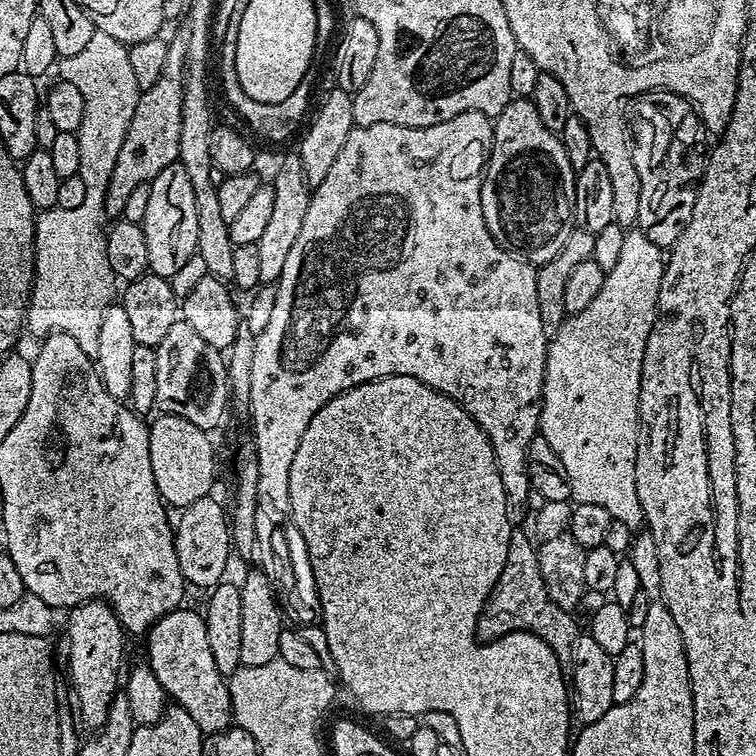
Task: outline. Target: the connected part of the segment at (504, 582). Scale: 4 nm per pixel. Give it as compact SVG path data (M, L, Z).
M514 538L506 550L506 561L502 566L498 582L492 587L490 595L476 620L476 636L481 643L488 643L506 633L532 631L544 638L555 650L555 656L562 664L571 663L572 645L577 635L574 616L562 610L550 598L545 580L538 566L535 543L529 539Z

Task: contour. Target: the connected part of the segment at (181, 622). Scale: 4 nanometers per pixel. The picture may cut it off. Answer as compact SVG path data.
M181 606L165 612L158 622L146 633L148 656L146 663L154 670L154 678L162 682L169 697L190 718L194 718L198 730L205 737L224 732L233 723L230 690L225 676L214 662L210 641L206 639L206 622L199 611Z

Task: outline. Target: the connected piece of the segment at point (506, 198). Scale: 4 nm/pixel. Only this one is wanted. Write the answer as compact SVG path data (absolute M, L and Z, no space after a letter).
M531 99L509 100L502 114L495 117L492 150L488 153L484 179L480 181L482 214L492 237L533 266L550 262L558 253L565 251L569 247L568 239L572 236L572 228L574 229L576 173L577 169L570 166L564 143L557 133L542 126L542 118L538 118L538 110Z

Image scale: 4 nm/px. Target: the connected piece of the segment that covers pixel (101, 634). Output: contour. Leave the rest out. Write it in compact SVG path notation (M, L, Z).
M87 600L77 604L68 616L68 676L72 679L74 708L79 719L99 730L110 714L112 699L118 695L122 684L120 667L124 664L126 633L118 622L112 605L104 600Z

